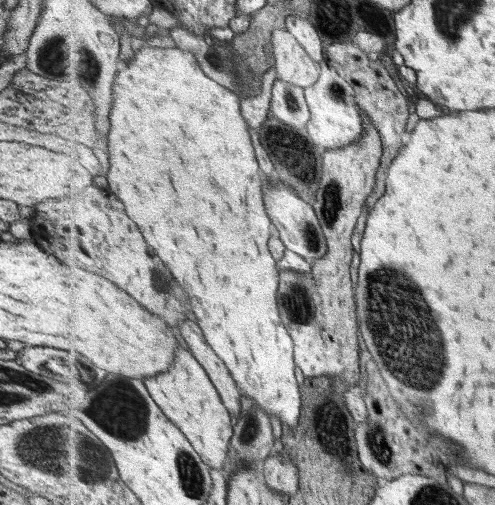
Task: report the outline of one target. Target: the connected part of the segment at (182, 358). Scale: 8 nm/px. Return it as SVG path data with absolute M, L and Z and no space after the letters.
M179 348L169 371L147 377L143 382L162 412L182 429L202 459L211 468L225 469L229 463L230 442L234 435L233 418L198 358Z

